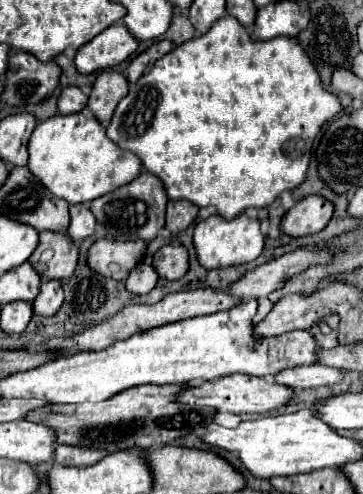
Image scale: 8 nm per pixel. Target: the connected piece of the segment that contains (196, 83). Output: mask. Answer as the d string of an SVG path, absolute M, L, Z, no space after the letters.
M224 16L220 18L204 36L200 38L192 38L180 46L176 46L172 52L168 52L166 56L162 56L160 60L156 60L156 64L152 66L152 70L148 74L144 74L136 84L130 86L128 96L124 96L120 100L120 104L116 106L116 112L112 116L112 122L108 126L108 138L112 142L116 142L120 148L134 152L140 160L142 166L158 176L164 182L166 194L170 200L190 200L192 204L206 208L206 206L216 206L218 214L224 218L234 218L236 214L244 212L246 208L254 206L254 208L264 208L270 206L284 190L288 188L296 188L304 182L308 166L310 166L310 158L312 158L312 150L314 150L314 140L318 136L318 132L322 130L322 126L332 120L338 112L342 110L342 104L338 100L338 96L330 94L324 86L322 80L314 68L314 64L308 60L304 48L300 48L296 38L288 38L288 36L280 36L274 40L252 40L250 32L234 18L234 16Z

